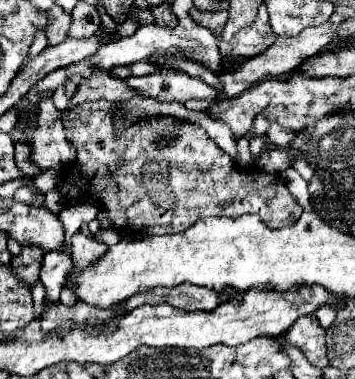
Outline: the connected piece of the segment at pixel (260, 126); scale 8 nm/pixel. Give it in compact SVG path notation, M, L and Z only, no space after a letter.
M258 114L252 123L251 130L249 131L248 140L252 135L264 135L267 133L268 129L277 123L277 121L270 121L265 116Z

